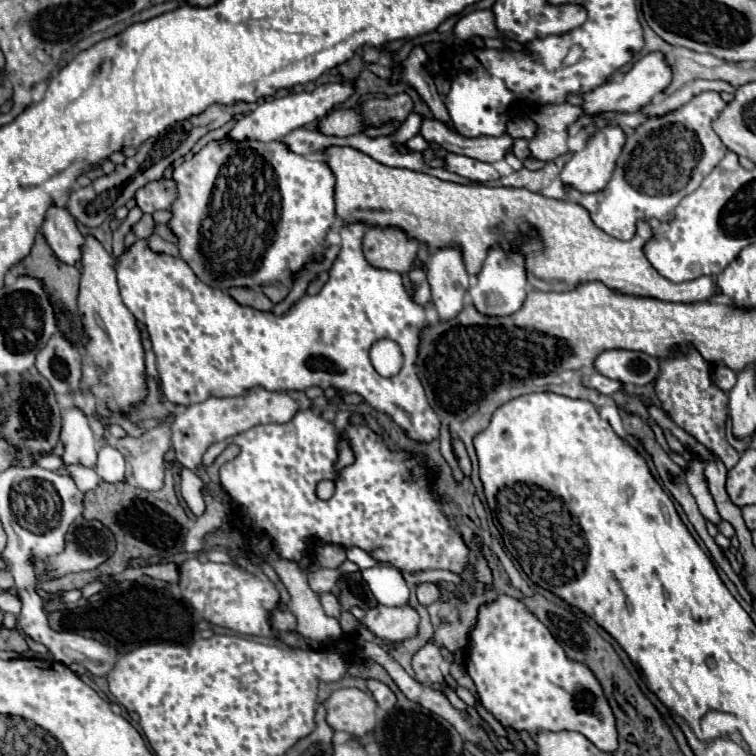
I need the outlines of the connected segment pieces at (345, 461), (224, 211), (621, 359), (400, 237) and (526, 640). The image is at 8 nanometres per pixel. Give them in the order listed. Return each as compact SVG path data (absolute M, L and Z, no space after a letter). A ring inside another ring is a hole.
M340 441L340 457L338 457L338 463L336 463L336 467L340 469L340 467L346 467L346 465L350 465L352 461L354 461L354 455L352 455L352 451L350 451L350 447L348 447L348 443L346 441Z
M218 139L218 141L208 143L190 161L182 163L180 167L176 167L172 177L178 183L178 199L172 205L174 217L170 219L168 225L172 227L174 235L178 237L180 255L202 281L206 281L208 285L218 287L222 291L228 289L228 287L256 287L256 285L266 285L266 283L272 283L272 281L280 281L280 283L286 285L294 271L298 271L310 257L316 257L318 247L322 247L328 231L336 223L336 213L334 213L334 175L328 169L328 165L324 161L308 161L302 155L290 153L286 149L286 145L282 145L280 141L272 141L272 143L258 143L258 141L232 143L228 139Z
M612 349L604 351L596 361L594 367L608 379L616 379L624 385L648 385L660 373L658 359L640 353L640 351L624 351Z
M370 227L362 239L362 251L376 269L406 273L416 257L418 241L408 239L400 229Z
M500 593L500 599L480 605L476 627L470 635L466 673L474 681L480 703L504 729L526 731L530 737L536 737L540 731L578 731L596 749L604 753L616 751L616 719L600 681L586 663L572 661L564 655L564 649L544 623L522 601ZM580 689L594 693L596 703L592 711L582 713L574 707L574 693Z

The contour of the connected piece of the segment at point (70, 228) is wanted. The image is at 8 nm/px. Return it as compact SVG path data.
M50 207L46 221L40 227L40 233L62 263L76 265L78 261L82 261L84 237L66 209Z

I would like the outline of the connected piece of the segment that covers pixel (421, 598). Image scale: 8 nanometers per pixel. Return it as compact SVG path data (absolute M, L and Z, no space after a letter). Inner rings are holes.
M420 583L420 585L416 587L418 603L424 605L424 607L428 607L430 603L434 603L434 601L436 601L436 595L438 595L436 591L438 591L438 587L436 587L434 583Z

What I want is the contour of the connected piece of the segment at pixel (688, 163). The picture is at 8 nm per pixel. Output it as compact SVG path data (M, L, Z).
M706 91L672 113L648 119L626 139L624 151L616 161L614 175L606 189L582 195L566 187L566 193L590 211L592 221L602 231L616 239L630 239L636 231L634 225L638 219L668 219L682 197L690 195L728 153L720 137L712 131L712 119L718 117L724 105L726 103L718 93Z

